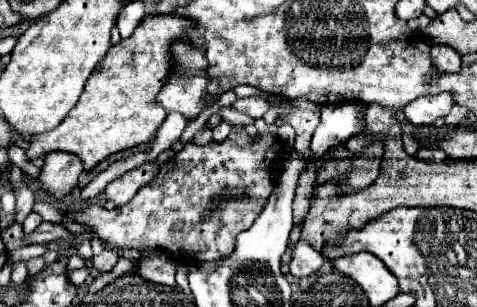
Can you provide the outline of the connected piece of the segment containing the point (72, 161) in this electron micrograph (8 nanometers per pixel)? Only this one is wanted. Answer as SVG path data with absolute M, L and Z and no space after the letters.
M53 152L45 156L45 166L39 176L39 184L47 190L57 202L63 202L71 188L77 186L77 178L83 172L81 160L73 154Z

